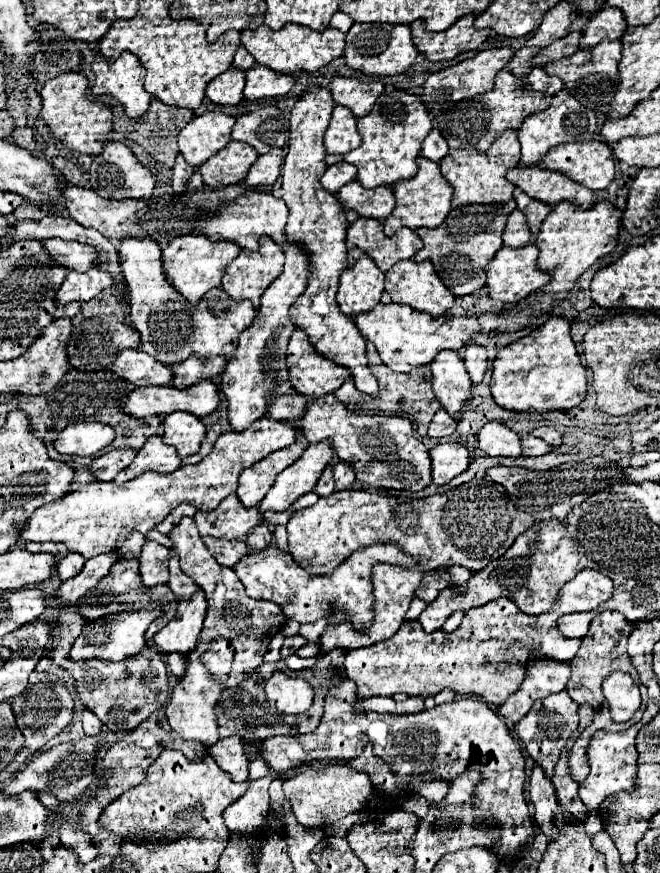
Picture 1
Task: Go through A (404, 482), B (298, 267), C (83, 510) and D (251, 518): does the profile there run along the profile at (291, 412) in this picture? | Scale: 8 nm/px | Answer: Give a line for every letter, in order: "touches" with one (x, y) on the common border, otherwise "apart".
A: touches (304, 412)
B: touches (276, 397)
C: touches (280, 419)
D: apart

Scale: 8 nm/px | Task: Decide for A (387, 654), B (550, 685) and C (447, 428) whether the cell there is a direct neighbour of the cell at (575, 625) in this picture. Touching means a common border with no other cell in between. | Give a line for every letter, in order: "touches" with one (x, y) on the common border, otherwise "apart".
A: touches (559, 628)
B: apart
C: apart

